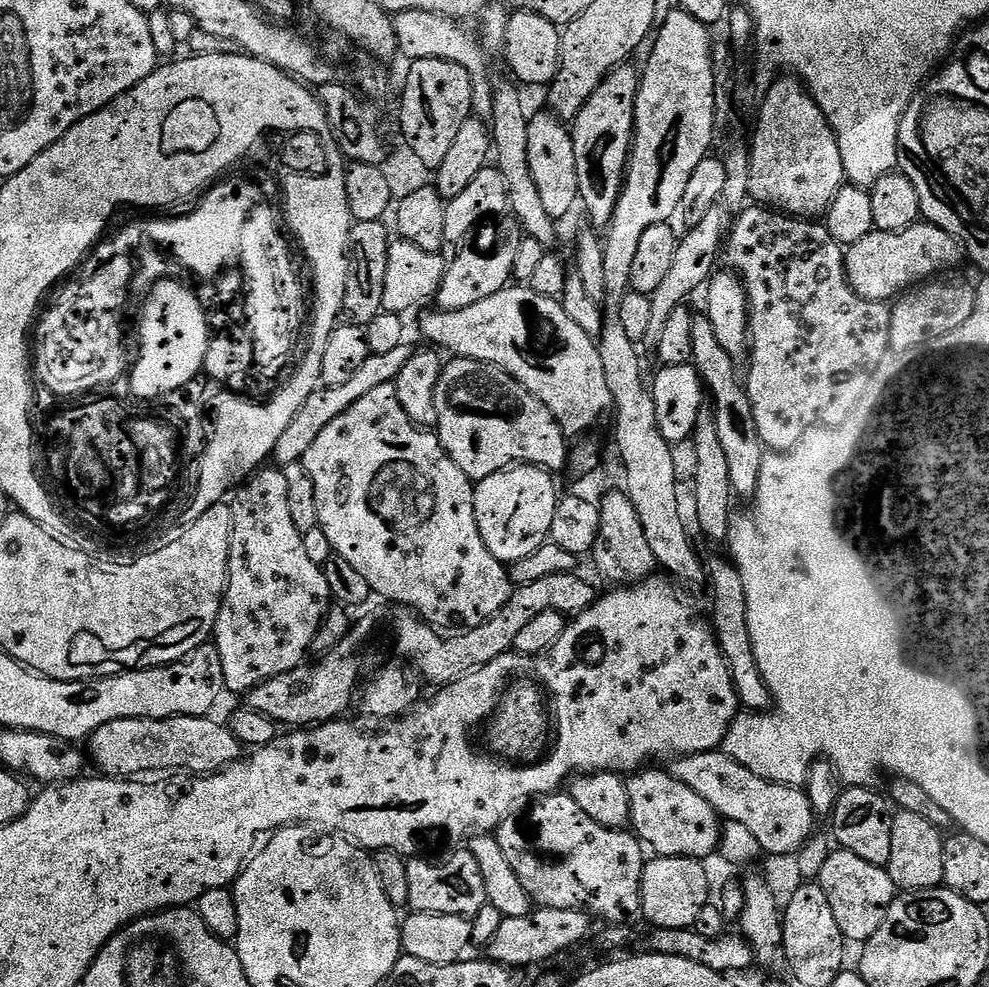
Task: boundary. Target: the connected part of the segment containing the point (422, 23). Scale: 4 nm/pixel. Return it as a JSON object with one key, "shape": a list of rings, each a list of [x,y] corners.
{"shape":[[[406,10],[395,13],[392,21],[396,31],[396,47],[399,55],[407,58],[419,58],[421,56],[437,56],[443,60],[452,60],[458,66],[462,66],[470,74],[472,79],[472,107],[475,115],[480,118],[488,118],[492,115],[492,90],[493,81],[488,81],[488,60],[484,57],[482,49],[476,45],[476,40],[468,36],[468,32],[451,16],[439,16],[433,12],[422,10]]]}

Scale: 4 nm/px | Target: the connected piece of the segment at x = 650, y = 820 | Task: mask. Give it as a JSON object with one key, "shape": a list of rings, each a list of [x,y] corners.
{"shape":[[[641,770],[627,777],[630,796],[631,831],[649,849],[653,848],[657,857],[684,856],[688,860],[703,861],[720,844],[720,824],[722,817],[690,786],[678,782],[671,771],[648,772]]]}

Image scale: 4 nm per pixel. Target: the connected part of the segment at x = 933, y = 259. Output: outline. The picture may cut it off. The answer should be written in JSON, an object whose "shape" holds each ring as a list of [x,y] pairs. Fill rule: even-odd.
{"shape":[[[917,222],[904,232],[873,230],[862,238],[862,242],[847,249],[848,280],[859,296],[888,302],[899,297],[909,286],[919,285],[945,270],[955,269],[960,256],[962,260],[962,249],[956,239],[946,234],[946,230],[927,222]]]}

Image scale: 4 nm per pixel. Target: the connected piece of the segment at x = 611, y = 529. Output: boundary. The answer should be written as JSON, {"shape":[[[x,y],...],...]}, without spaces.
{"shape":[[[627,491],[608,492],[599,497],[600,505],[600,538],[594,542],[590,560],[611,583],[616,586],[631,586],[648,579],[657,571],[654,550],[650,550],[650,542],[646,542],[646,530],[642,530],[642,522],[638,518],[638,510],[634,510],[634,502],[630,502]]]}

